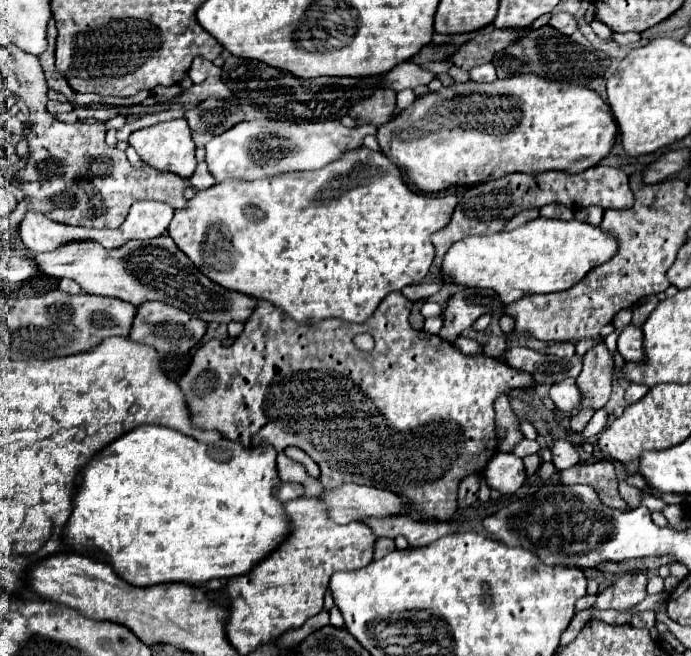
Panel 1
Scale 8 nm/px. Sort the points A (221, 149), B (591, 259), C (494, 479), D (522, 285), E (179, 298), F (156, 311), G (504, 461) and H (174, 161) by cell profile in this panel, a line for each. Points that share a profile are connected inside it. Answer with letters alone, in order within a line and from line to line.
A
B D
C G
E
F
H

